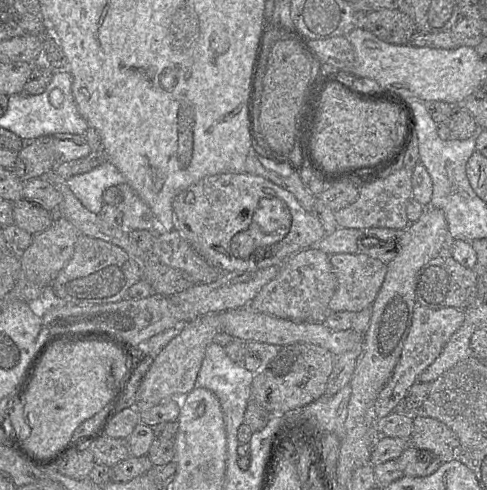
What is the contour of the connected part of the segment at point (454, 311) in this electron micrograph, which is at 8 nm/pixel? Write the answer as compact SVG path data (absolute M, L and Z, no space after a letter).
M420 304L415 305L412 324L400 359L374 403L374 414L377 420L391 414L403 401L410 387L418 381L420 374L437 359L451 336L461 327L464 319L465 311L458 308L431 309Z

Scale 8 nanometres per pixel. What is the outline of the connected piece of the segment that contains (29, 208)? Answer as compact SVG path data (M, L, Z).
M25 199L13 203L13 218L16 226L33 236L48 229L55 220L50 212Z

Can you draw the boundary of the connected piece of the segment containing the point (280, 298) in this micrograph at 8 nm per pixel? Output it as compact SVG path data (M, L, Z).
M316 245L287 257L280 265L278 275L263 286L247 307L297 323L323 323L333 312L329 309L329 302L336 288L337 278L330 263L330 256Z

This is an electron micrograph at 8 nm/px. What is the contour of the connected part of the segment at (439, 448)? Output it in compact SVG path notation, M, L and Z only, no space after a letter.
M414 417L410 444L434 454L442 463L458 460L461 445L457 435L443 422L430 417Z

